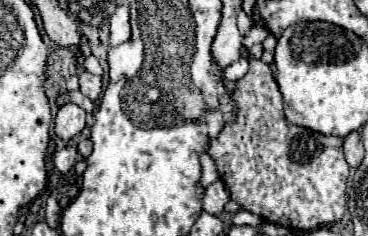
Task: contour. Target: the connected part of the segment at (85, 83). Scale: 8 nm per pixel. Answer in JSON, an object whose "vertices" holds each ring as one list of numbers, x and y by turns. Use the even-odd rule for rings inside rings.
{"vertices":[[87,71,79,73,79,91,87,95,91,101,97,101,101,95,101,77,91,75]]}

